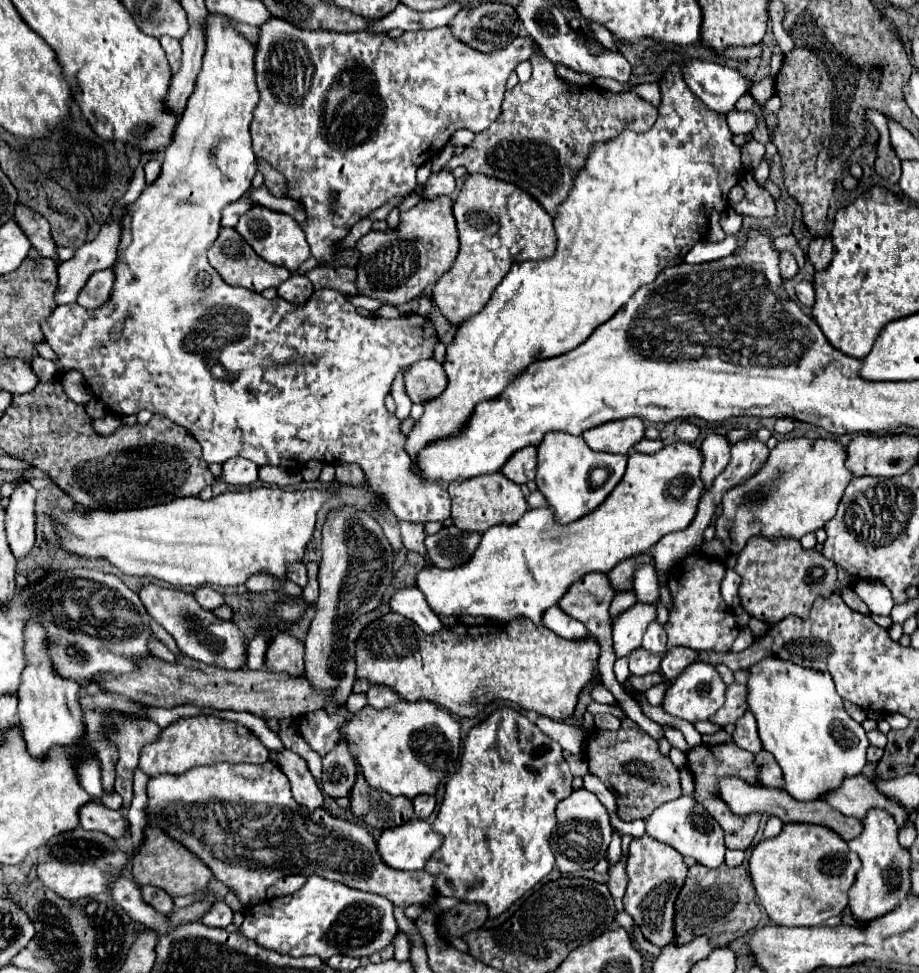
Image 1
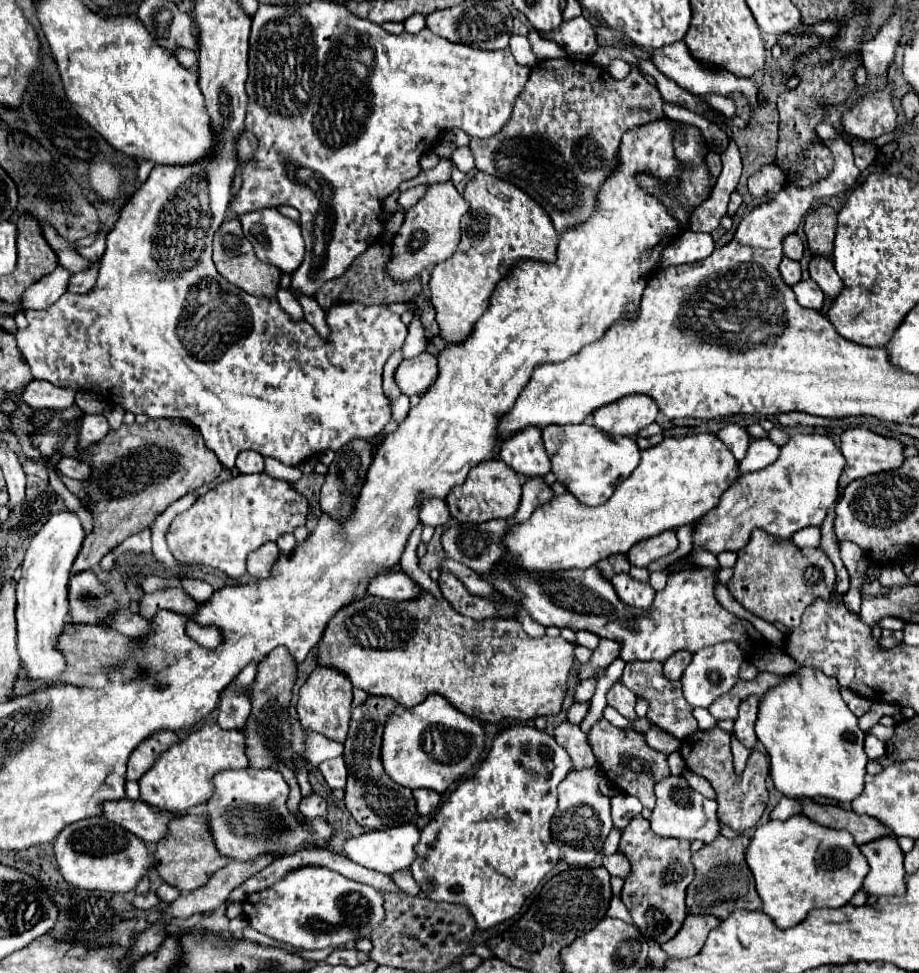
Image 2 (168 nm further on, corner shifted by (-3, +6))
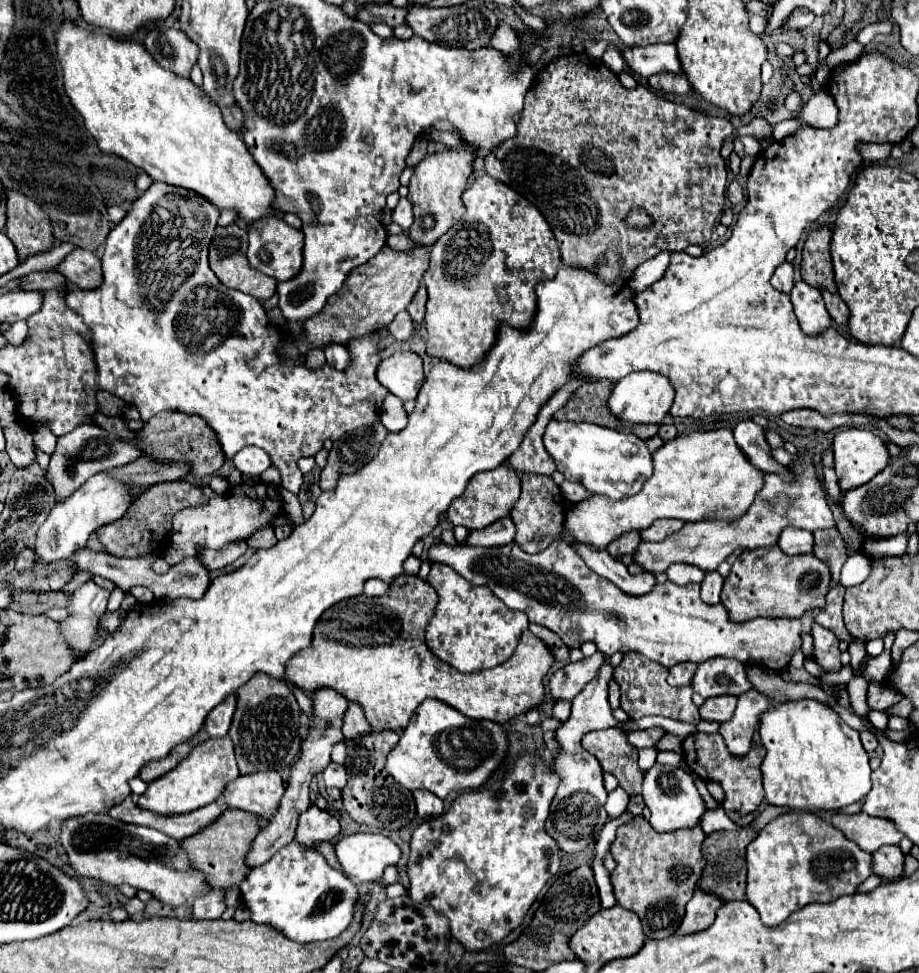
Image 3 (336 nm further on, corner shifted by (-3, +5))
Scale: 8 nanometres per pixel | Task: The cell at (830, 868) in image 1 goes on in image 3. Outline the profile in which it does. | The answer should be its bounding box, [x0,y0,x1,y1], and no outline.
[747,811,871,927]

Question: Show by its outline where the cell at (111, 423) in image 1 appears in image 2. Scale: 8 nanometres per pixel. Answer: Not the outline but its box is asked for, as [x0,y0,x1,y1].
[79,414,109,446]

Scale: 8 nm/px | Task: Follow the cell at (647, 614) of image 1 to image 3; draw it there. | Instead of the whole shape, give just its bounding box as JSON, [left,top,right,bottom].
[549,653,605,701]

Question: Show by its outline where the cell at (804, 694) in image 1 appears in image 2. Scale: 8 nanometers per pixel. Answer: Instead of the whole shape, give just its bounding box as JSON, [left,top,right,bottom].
[755,668,867,802]

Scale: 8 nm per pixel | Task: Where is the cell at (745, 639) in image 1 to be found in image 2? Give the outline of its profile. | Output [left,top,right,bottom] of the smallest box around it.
[681,642,743,708]

